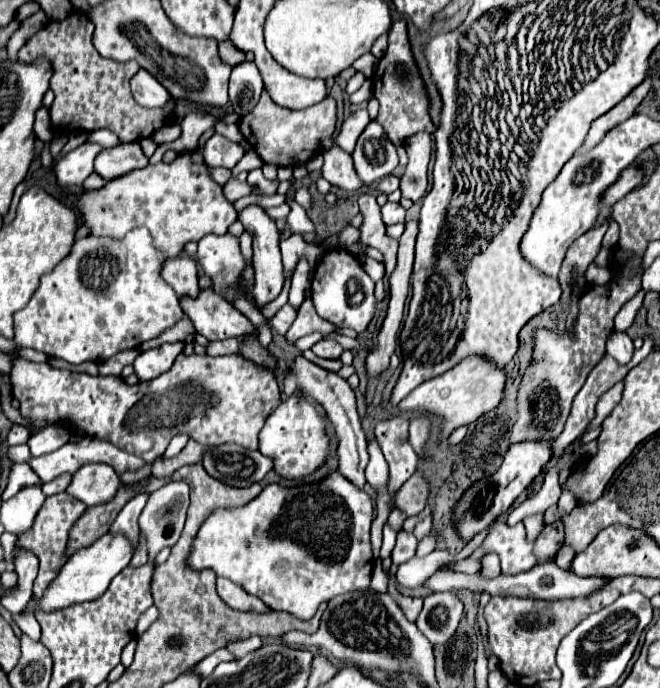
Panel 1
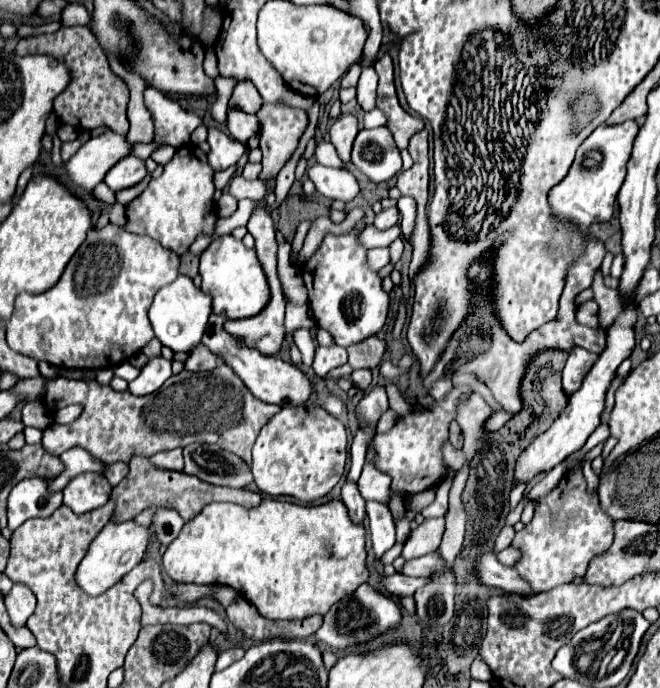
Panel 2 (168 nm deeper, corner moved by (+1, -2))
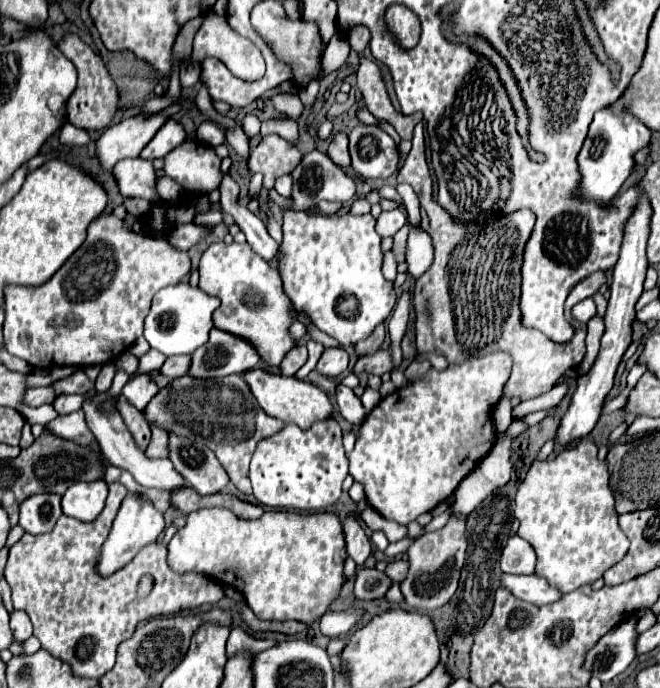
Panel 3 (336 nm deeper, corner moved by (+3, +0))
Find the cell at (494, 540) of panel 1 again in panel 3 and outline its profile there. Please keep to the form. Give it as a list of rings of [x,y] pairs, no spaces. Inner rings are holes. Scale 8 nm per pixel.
[[[581,440],[555,458],[535,462],[529,468],[525,480],[519,484],[515,518],[521,522],[517,534],[535,548],[535,574],[563,590],[563,594],[601,578],[629,548],[629,540],[617,524],[607,466],[597,460],[597,446],[589,440]]]

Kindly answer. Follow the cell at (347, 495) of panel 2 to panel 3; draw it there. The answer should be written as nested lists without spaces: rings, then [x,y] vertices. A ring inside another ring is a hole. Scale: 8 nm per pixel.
[[[349,512],[343,518],[343,530],[345,530],[349,556],[357,562],[357,566],[363,566],[363,562],[369,558],[373,548],[371,548],[371,542],[367,538],[367,534],[363,532],[363,528],[359,524],[359,518],[353,512]]]

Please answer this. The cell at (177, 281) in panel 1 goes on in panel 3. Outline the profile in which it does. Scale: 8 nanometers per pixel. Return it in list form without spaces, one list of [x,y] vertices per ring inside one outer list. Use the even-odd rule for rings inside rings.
[[[185,282],[175,286],[161,288],[151,304],[151,310],[145,318],[145,340],[151,348],[159,350],[165,356],[177,354],[193,354],[199,346],[203,346],[209,338],[209,330],[213,328],[211,314],[219,306],[219,298],[205,294],[199,288],[193,288]]]

